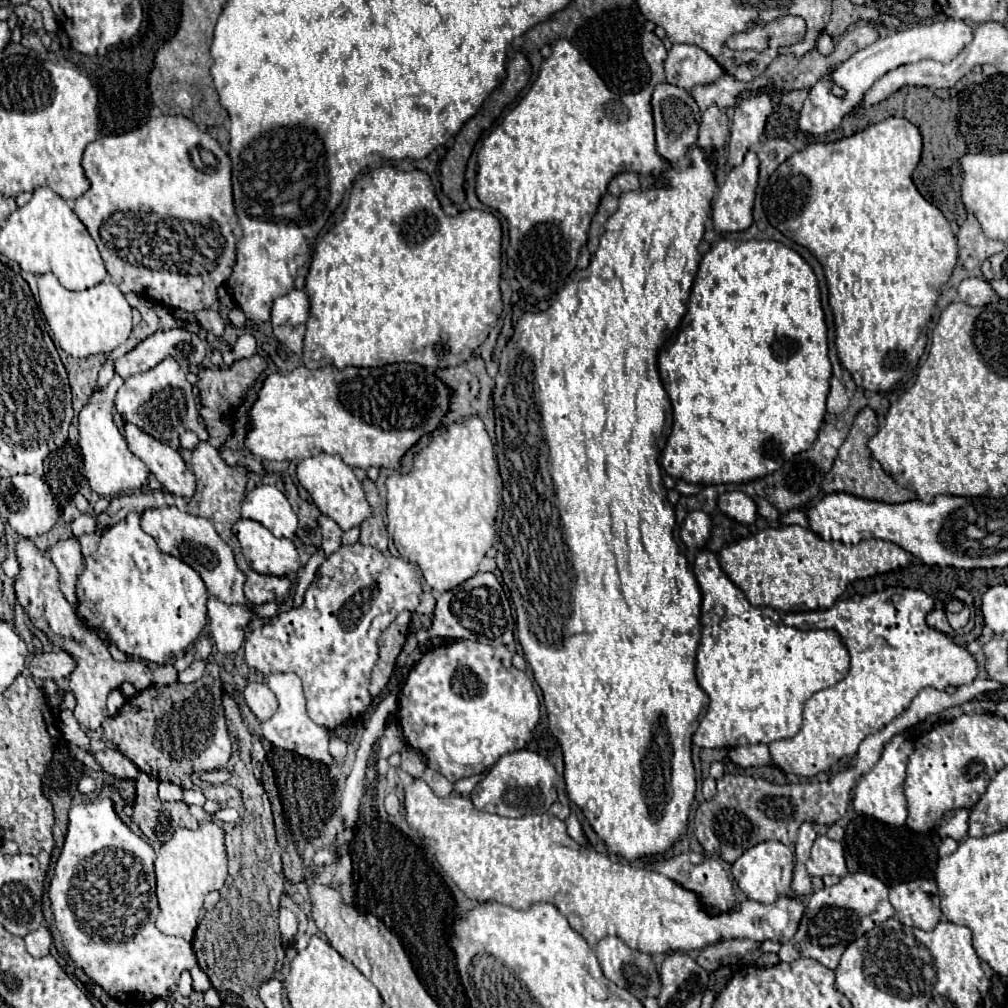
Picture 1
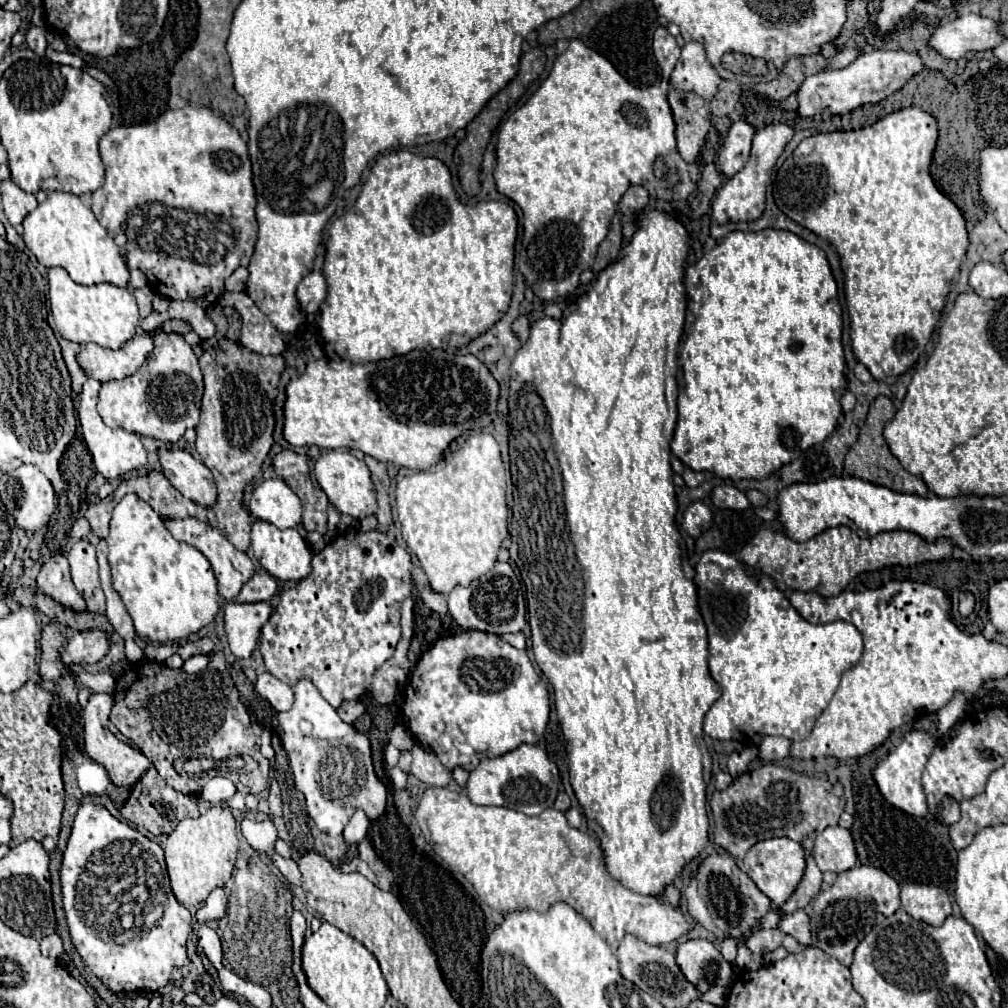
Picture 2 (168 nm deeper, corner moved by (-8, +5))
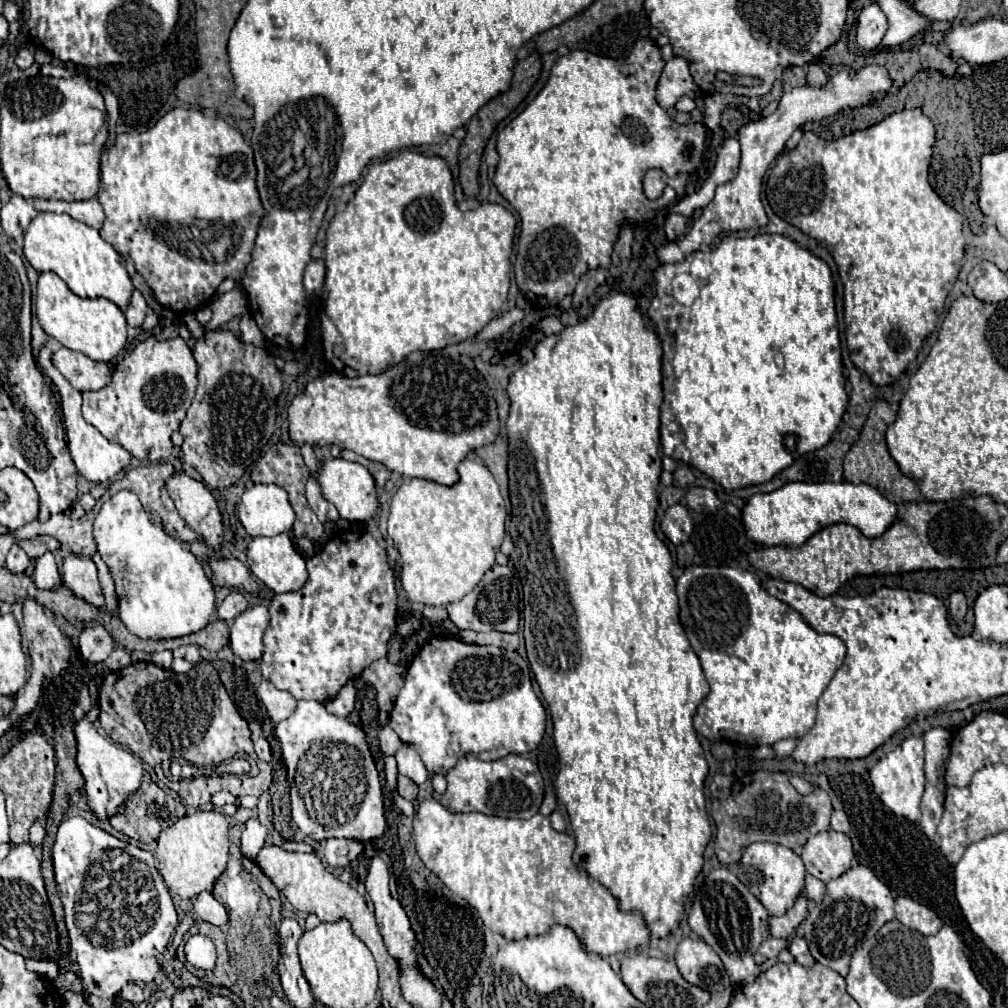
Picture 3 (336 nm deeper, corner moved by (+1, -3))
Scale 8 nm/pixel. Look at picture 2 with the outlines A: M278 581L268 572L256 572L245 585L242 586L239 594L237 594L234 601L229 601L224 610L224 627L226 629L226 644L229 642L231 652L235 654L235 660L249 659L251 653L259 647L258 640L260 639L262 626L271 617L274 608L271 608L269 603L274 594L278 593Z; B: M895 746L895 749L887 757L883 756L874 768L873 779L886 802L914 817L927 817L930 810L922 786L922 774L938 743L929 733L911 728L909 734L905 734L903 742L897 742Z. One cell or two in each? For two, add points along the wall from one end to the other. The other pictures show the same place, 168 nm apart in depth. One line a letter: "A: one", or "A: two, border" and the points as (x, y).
A: two, border (234, 601), (251, 602), (268, 601)
B: one

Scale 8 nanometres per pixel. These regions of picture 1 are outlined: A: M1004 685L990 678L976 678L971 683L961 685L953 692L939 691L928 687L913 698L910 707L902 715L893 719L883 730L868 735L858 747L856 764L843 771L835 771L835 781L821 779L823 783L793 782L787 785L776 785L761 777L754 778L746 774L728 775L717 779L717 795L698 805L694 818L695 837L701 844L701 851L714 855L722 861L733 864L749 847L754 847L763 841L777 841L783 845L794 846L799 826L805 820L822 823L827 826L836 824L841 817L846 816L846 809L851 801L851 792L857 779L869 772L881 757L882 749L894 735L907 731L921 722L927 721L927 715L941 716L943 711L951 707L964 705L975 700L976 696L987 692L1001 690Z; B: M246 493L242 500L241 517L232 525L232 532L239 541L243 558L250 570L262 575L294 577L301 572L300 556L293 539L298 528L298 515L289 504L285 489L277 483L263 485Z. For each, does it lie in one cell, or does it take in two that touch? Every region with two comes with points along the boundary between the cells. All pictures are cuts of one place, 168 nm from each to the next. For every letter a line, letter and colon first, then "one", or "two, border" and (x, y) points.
A: one
B: two, border (241, 516), (260, 522), (279, 538), (283, 537), (292, 540)

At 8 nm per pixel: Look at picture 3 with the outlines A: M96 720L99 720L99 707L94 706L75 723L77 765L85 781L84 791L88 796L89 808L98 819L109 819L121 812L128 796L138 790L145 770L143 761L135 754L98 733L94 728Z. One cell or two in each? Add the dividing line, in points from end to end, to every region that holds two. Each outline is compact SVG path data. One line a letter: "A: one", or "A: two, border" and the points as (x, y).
A: one

